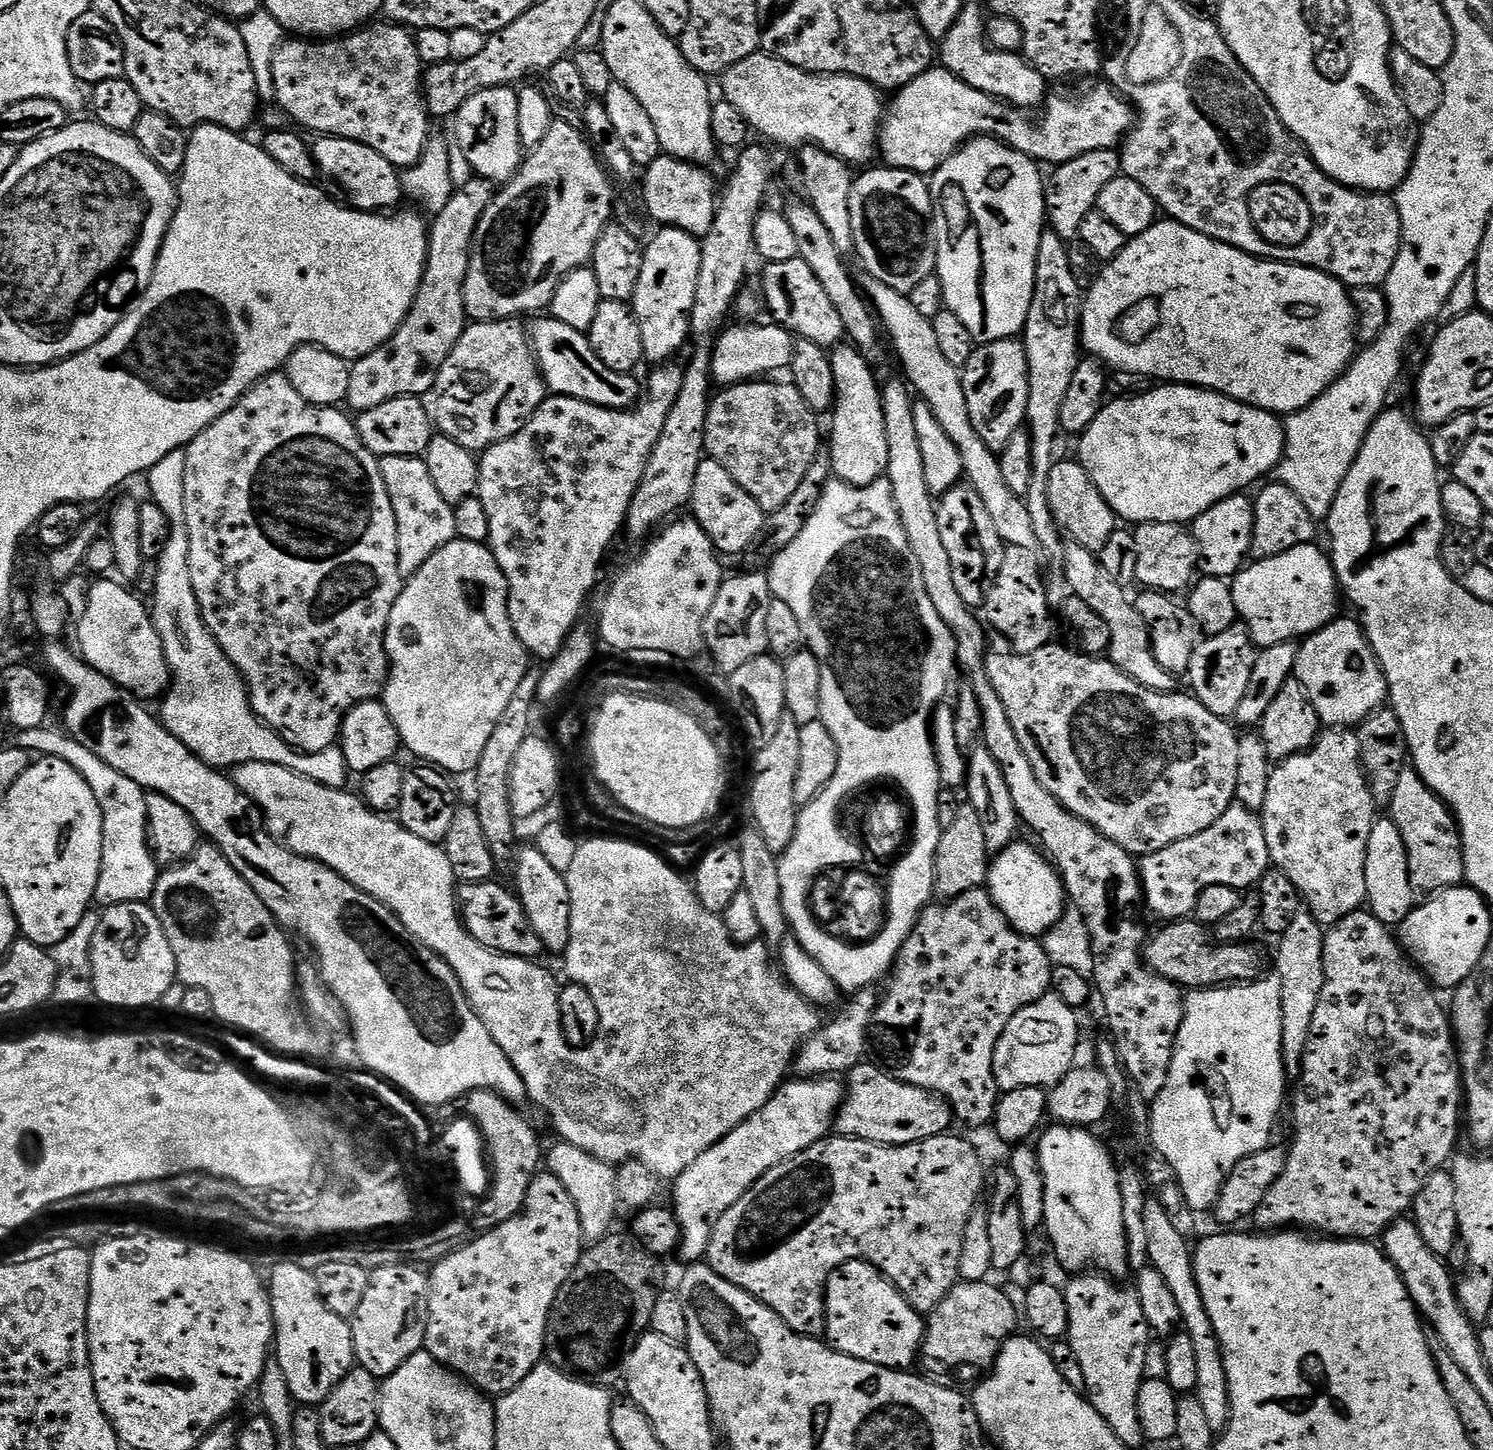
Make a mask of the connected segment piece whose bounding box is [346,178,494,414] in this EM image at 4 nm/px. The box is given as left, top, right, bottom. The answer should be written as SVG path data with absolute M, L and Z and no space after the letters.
M471 179L465 182L461 192L460 189L453 191L446 207L431 217L424 273L412 309L386 343L351 365L346 404L353 413L374 410L374 406L382 406L382 402L403 396L427 397L427 392L429 395L436 387L440 368L450 350L458 346L458 338L462 338L469 323L464 305L464 283L470 270L474 230L494 195L492 181Z

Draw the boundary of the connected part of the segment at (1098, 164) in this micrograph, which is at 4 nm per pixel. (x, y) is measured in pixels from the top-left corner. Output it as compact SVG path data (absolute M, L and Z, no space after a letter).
M1110 148L1090 150L1090 154L1082 154L1070 162L1055 165L1051 172L1052 177L1049 175L1044 185L1046 224L1051 232L1058 234L1058 238L1072 242L1080 235L1082 218L1097 211L1098 194L1102 194L1106 182L1121 175L1120 153Z

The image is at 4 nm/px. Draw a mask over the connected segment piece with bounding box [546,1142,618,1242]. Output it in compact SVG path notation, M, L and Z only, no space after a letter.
M556 1142L552 1149L546 1152L546 1168L553 1176L566 1186L570 1198L574 1198L574 1206L578 1206L578 1216L582 1222L585 1241L595 1242L609 1235L612 1219L618 1216L616 1206L616 1168L599 1160L594 1154L582 1150L573 1144Z

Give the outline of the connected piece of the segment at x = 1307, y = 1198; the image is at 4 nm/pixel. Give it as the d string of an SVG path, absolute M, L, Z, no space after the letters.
M1361 910L1350 914L1325 931L1324 969L1326 982L1322 986L1322 998L1318 998L1318 1010L1314 1010L1310 1042L1306 1042L1306 1054L1302 1058L1300 1075L1295 1081L1296 1093L1293 1096L1291 1093L1290 1096L1292 1144L1287 1145L1286 1170L1282 1170L1282 1178L1278 1178L1278 1182L1274 1182L1270 1190L1266 1190L1266 1198L1262 1198L1261 1204L1258 1205L1254 1223L1260 1230L1311 1230L1313 1233L1338 1240L1372 1242L1383 1237L1384 1231L1391 1228L1411 1209L1430 1174L1441 1171L1457 1151L1456 1135L1460 1132L1460 1124L1462 1128L1462 1081L1458 1049L1449 1013L1445 1005L1444 1008L1440 1005L1433 985L1406 955L1393 929L1372 915L1371 911Z

